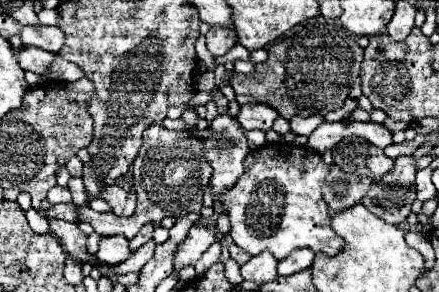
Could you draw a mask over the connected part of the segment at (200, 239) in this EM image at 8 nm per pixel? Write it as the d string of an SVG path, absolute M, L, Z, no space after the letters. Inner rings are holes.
M195 225L191 227L187 239L183 241L183 245L179 245L179 251L175 255L175 273L183 267L183 265L195 265L199 261L199 257L207 251L209 245L219 243L225 235L217 231L215 225L205 227L205 225Z

